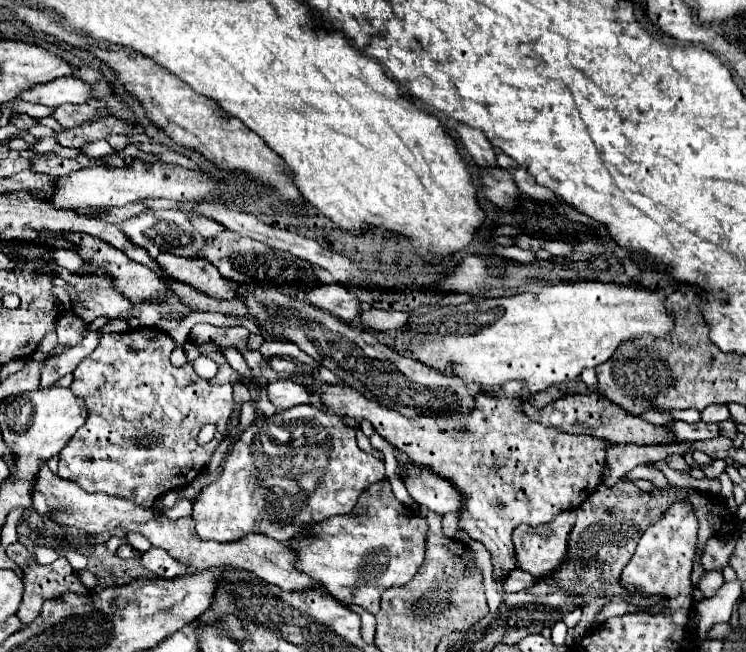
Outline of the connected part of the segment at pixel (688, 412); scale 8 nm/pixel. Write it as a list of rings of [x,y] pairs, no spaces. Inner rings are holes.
[[[696,409],[670,410],[670,413],[675,420],[682,420],[690,424],[700,421],[700,412]]]

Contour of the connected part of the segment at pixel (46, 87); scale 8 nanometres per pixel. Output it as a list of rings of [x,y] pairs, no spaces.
[[[62,76],[58,80],[50,80],[50,84],[38,84],[30,90],[22,92],[22,96],[18,96],[18,100],[56,108],[62,104],[84,104],[84,102],[90,102],[96,98],[90,92],[90,86],[86,82],[72,78],[72,76]]]

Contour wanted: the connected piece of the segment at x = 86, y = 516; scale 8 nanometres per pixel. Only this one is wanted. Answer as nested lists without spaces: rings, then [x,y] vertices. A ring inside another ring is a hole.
[[[46,462],[40,466],[40,474],[38,474],[38,482],[36,482],[32,498],[34,498],[34,510],[42,516],[48,516],[48,510],[56,512],[56,514],[52,514],[52,518],[58,524],[74,526],[84,532],[112,532],[116,528],[122,528],[126,534],[140,532],[142,536],[146,536],[152,542],[152,546],[166,550],[174,560],[186,562],[198,570],[216,568],[216,566],[232,566],[232,568],[250,570],[258,578],[262,578],[268,584],[274,584],[282,590],[318,588],[318,584],[310,576],[306,576],[294,568],[294,552],[286,544],[278,544],[278,540],[274,542],[268,536],[258,536],[258,534],[246,536],[246,540],[236,540],[234,544],[218,544],[214,540],[198,540],[198,534],[194,532],[192,518],[170,520],[166,516],[158,516],[158,512],[154,512],[152,508],[142,508],[142,506],[138,506],[130,500],[118,498],[118,496],[110,496],[110,494],[102,494],[102,492],[90,494],[90,492],[82,490],[78,484],[56,476],[46,466]]]

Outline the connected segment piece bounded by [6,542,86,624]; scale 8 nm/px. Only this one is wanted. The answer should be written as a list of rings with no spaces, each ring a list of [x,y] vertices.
[[[22,542],[10,544],[10,546],[6,548],[6,556],[8,556],[10,560],[14,558],[16,564],[20,566],[20,570],[24,572],[24,578],[22,578],[22,582],[24,582],[24,596],[22,596],[22,604],[20,604],[20,608],[18,608],[18,612],[16,612],[16,616],[22,620],[22,624],[30,624],[32,620],[38,618],[38,612],[42,610],[44,600],[56,598],[58,594],[62,594],[62,592],[66,592],[66,590],[72,590],[72,592],[76,592],[76,594],[84,594],[84,592],[86,592],[84,584],[78,580],[76,570],[68,564],[66,558],[58,558],[56,562],[52,562],[52,564],[48,564],[48,566],[40,566],[38,562],[26,564],[26,556],[30,556],[30,552],[26,550],[26,546],[24,546]]]

